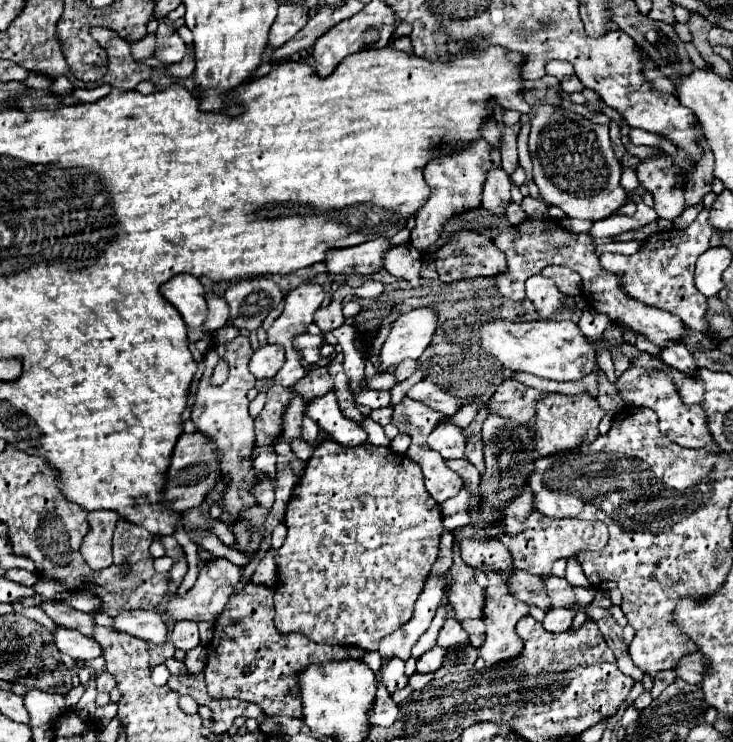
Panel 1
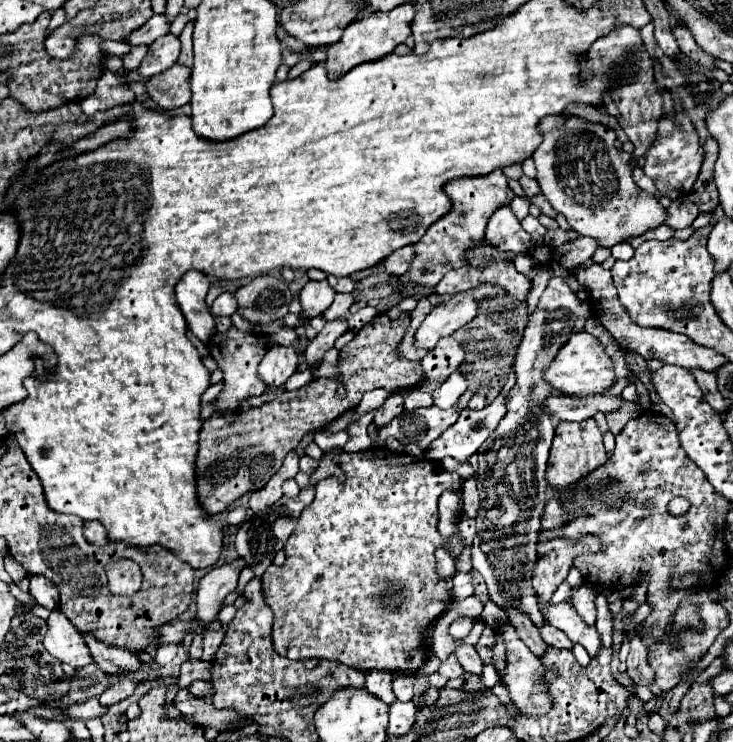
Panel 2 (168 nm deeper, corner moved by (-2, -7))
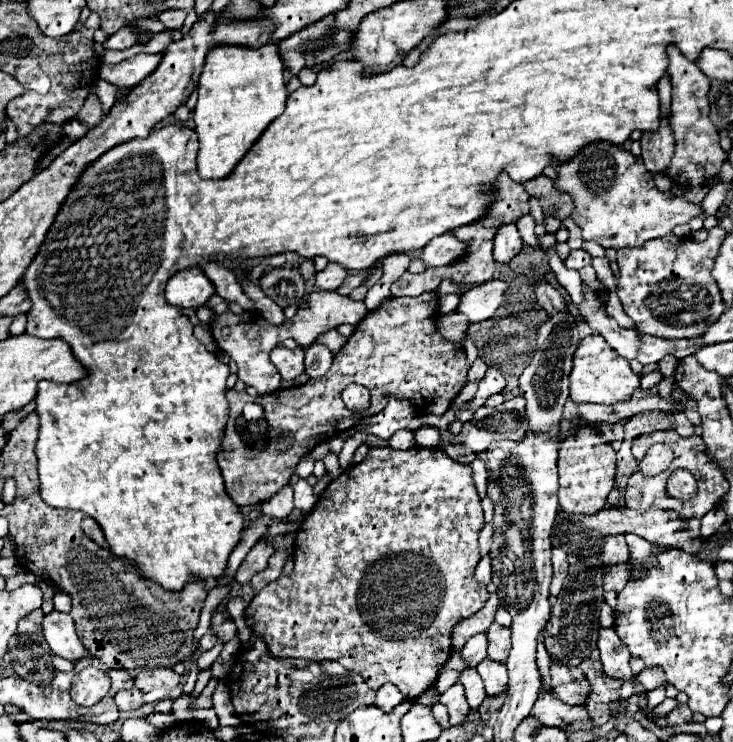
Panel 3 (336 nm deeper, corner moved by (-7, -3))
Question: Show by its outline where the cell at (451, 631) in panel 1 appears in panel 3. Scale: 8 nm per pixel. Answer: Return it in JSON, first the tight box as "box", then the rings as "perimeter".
{"box":[477,658,509,696],"perimeter":[[[485,658],[483,664],[477,666],[477,672],[483,678],[485,690],[487,690],[489,696],[499,696],[507,690],[507,680],[509,678],[507,678],[507,670],[505,670],[503,664]]]}

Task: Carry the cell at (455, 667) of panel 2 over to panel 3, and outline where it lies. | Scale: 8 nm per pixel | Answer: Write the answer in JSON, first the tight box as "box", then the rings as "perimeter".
{"box":[461,632,489,668],"perimeter":[[[483,632],[475,634],[473,638],[467,640],[465,648],[461,650],[461,658],[475,668],[479,662],[483,662],[487,658],[487,644],[489,644],[487,634],[483,634]]]}

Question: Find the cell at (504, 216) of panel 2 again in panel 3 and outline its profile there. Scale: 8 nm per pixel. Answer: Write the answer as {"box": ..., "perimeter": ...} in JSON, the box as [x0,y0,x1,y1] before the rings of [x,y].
{"box":[493,224,523,264],"perimeter":[[[503,224],[499,230],[497,230],[497,236],[495,236],[495,248],[493,248],[493,258],[501,264],[507,264],[511,262],[513,256],[519,254],[523,242],[519,238],[519,232],[517,232],[517,226],[515,224]]]}

